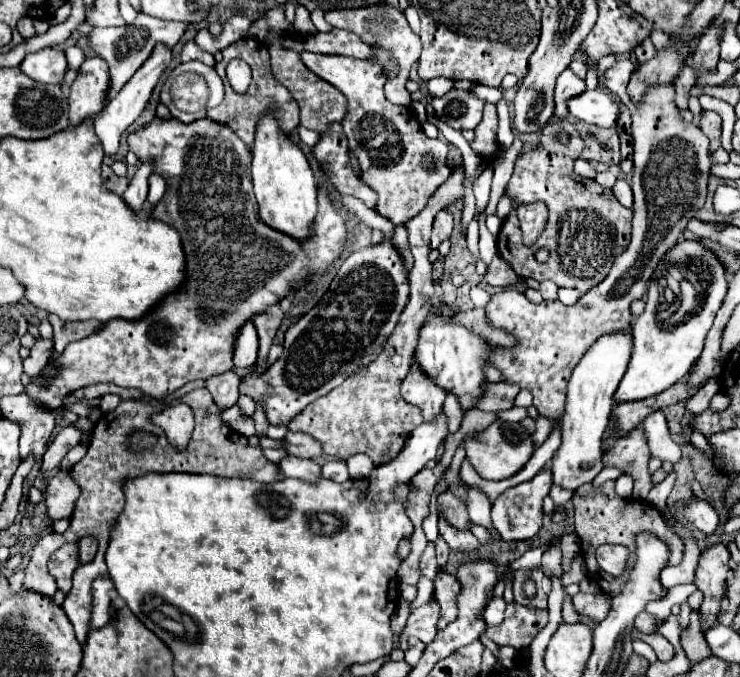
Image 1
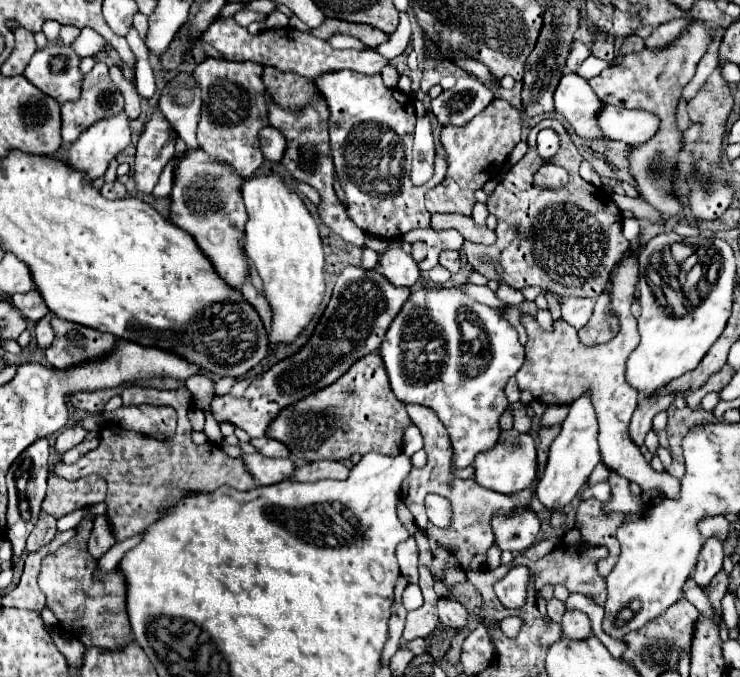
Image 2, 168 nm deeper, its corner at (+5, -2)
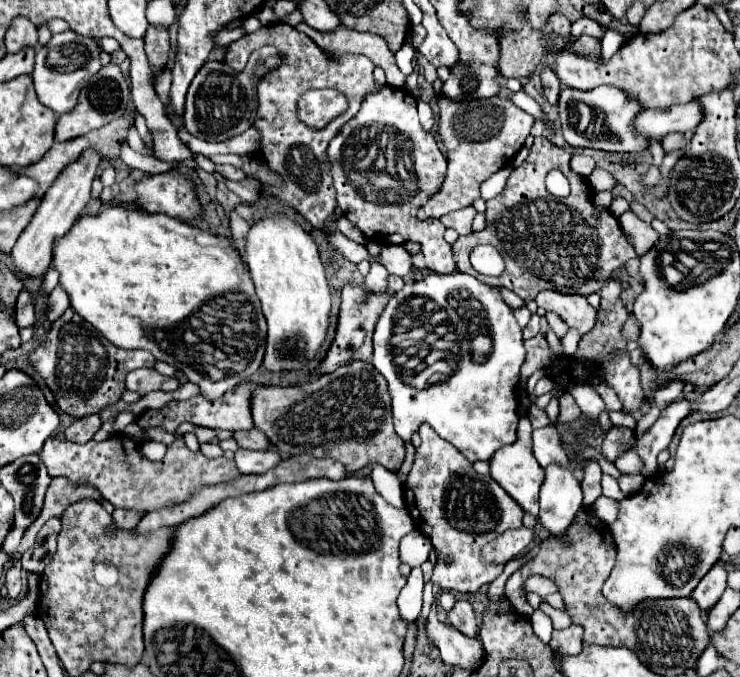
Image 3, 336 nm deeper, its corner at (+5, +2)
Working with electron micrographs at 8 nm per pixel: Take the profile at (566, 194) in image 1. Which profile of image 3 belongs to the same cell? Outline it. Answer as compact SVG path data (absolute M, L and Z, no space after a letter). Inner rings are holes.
M537 136L527 160L521 166L513 168L503 192L499 196L487 200L487 212L485 212L487 228L483 232L475 232L471 236L459 236L457 242L453 244L457 270L467 272L467 274L473 272L473 276L485 284L505 286L505 288L513 290L517 296L521 296L523 300L533 300L535 294L541 290L557 290L561 294L589 296L593 292L599 292L603 288L603 284L615 274L615 270L619 270L627 260L637 256L633 246L625 240L617 218L607 208L595 210L593 192L591 192L587 180L571 170L569 160L571 160L571 154L565 148L555 146L549 138ZM553 168L561 170L571 182L571 194L567 198L555 198L545 188L545 176ZM477 244L491 244L501 252L501 256L505 260L505 272L501 276L497 276L497 278L483 276L473 270L473 266L469 264L469 252Z

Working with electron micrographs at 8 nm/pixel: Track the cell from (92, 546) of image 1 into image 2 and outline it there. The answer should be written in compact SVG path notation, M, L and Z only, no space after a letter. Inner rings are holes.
M95 516L95 526L89 538L89 552L95 558L101 558L113 544L115 544L115 536L113 536L113 528L107 516Z

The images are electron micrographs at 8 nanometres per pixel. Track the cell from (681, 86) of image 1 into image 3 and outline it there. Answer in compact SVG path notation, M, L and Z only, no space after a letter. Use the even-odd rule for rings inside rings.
M681 132L665 136L661 140L661 144L663 144L665 152L671 152L671 150L683 150L683 152L687 152L687 140L685 140L685 136Z

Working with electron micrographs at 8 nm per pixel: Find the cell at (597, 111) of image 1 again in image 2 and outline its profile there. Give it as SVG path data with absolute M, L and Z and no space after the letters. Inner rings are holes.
M605 104L605 112L601 112L601 130L609 140L621 140L629 146L641 146L657 134L659 118L645 110L613 108Z

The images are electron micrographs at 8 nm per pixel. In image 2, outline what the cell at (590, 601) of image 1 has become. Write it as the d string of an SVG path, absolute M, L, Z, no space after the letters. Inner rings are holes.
M569 610L561 620L561 636L567 640L585 640L591 636L591 622L585 612Z

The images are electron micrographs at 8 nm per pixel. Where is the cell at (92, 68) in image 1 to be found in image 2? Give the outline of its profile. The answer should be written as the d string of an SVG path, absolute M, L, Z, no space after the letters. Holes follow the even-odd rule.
M97 62L93 66L93 70L89 74L85 74L81 98L75 104L61 106L61 120L63 120L61 138L63 138L63 142L69 142L69 144L75 142L81 136L81 132L87 130L91 124L111 118L111 116L117 116L117 114L121 114L121 110L123 110L123 96L109 78L109 66L105 62Z

